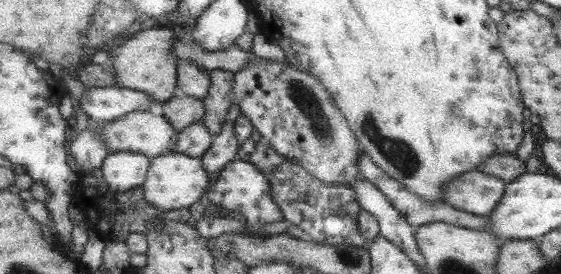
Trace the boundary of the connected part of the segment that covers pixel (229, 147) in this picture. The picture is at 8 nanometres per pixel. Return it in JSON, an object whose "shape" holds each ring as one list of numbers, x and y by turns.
{"shape":[[233,98,233,102,227,121,223,124,222,132,213,136,210,150,201,157,210,177,216,177,229,162,236,160,240,150,240,147,236,145,238,140,236,140,236,132,234,132,234,120,242,115,242,111,239,104,235,102,235,98]]}

